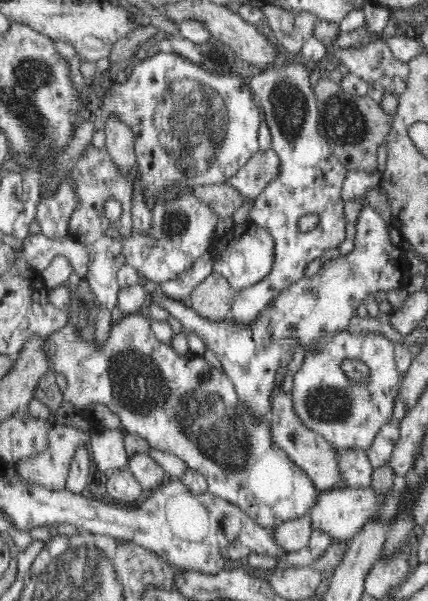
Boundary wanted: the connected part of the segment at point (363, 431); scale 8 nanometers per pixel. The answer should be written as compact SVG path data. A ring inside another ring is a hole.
M338 331L322 339L317 351L308 351L301 360L299 367L294 371L291 397L294 412L310 430L326 441L336 450L364 449L368 450L375 442L375 436L380 432L382 424L394 421L394 400L398 394L400 372L394 361L394 343L383 335L377 333L350 333ZM346 358L362 360L370 369L370 378L365 384L351 384L342 371L342 362Z

